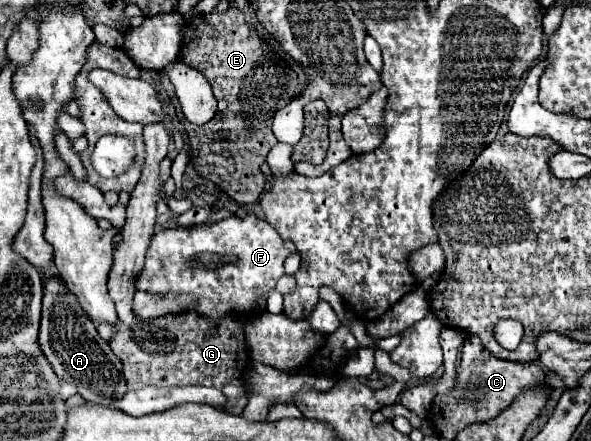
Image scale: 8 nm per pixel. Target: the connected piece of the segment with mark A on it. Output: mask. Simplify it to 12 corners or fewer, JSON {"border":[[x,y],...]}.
{"border":[[61,280],[43,292],[39,344],[95,404],[125,396],[123,362]]}

